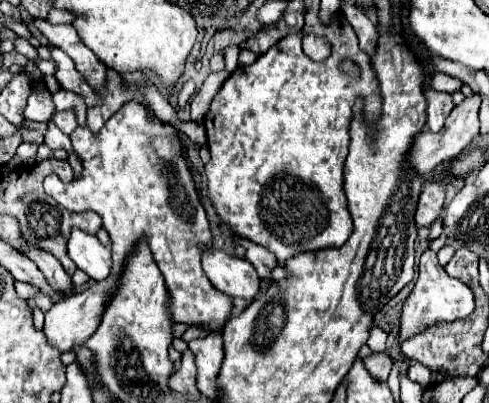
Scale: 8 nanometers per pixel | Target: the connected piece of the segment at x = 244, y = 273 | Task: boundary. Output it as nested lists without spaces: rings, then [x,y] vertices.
[[[203,247],[203,269],[215,289],[229,297],[253,299],[259,291],[259,275],[247,259],[233,257],[217,247]]]

